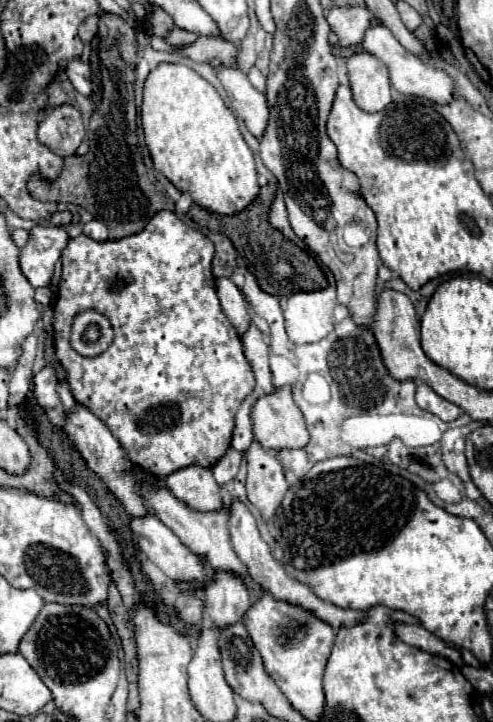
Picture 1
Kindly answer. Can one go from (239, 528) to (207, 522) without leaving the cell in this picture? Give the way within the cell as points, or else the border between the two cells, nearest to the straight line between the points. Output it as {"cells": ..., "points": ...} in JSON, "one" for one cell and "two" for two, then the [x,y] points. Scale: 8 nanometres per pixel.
{"cells":"two","points":[[235,499],[230,504],[229,509],[228,526],[230,540],[233,544],[234,552],[237,553],[237,557],[246,567]]}

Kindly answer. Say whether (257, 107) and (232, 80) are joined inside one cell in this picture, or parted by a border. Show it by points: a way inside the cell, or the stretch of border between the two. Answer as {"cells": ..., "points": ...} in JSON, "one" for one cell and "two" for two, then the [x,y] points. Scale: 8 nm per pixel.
{"cells":"one","points":[[246,92]]}

